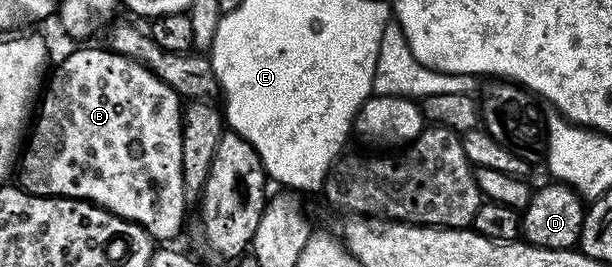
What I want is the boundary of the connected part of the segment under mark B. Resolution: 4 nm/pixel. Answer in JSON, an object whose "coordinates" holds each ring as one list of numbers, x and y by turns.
{"coordinates":[[109,47,74,49,55,69,53,66,45,82,44,92,41,94,40,104,37,106,36,116,33,118,32,128,28,133,28,140,21,150,20,160,16,165,17,184,27,193,34,193,37,197,76,197,84,201,91,201,94,205,99,205,102,209,116,214,117,217,123,217,125,221,135,221,137,225,150,232,155,242,173,242,170,240,181,231,182,224,186,221,186,200,188,200,184,187,184,171,180,163,183,108,184,105,178,93,172,91,168,83,164,83,151,69,145,69,140,63,114,52]]}

